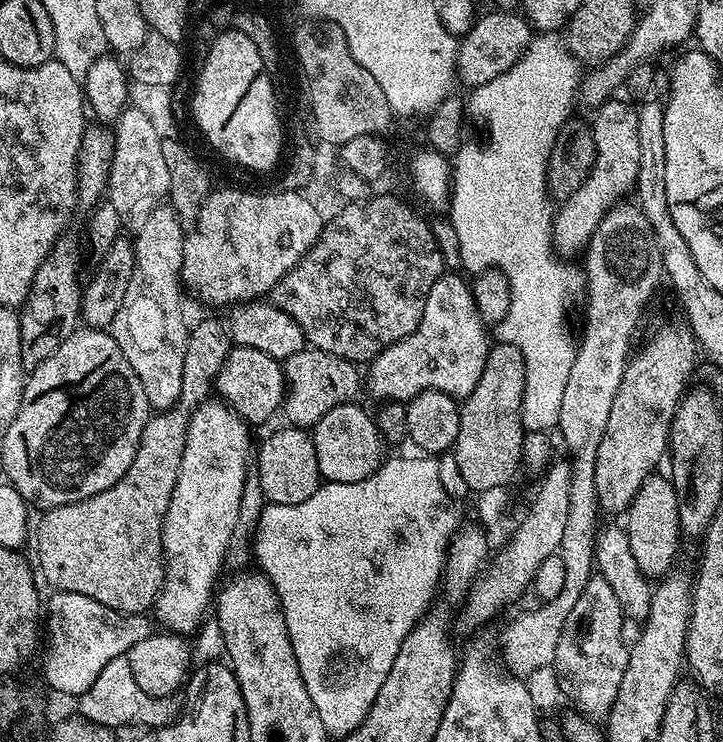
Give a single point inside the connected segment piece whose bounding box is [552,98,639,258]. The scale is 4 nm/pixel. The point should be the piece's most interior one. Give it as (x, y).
(615, 128)

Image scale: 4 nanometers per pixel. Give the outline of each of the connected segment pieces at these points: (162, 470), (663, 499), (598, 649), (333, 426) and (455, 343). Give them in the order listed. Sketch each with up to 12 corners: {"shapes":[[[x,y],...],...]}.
{"shapes":[[[188,329],[182,394],[106,490],[34,528],[53,589],[144,614],[193,410],[228,351]],[[647,477],[624,529],[638,568],[666,576],[682,541],[671,479]],[[606,578],[584,591],[588,632],[565,631],[554,669],[575,711],[603,721],[628,665]],[[349,402],[310,429],[327,483],[362,482],[385,459],[373,413]],[[440,276],[420,325],[367,365],[377,401],[478,386],[490,332]]]}

